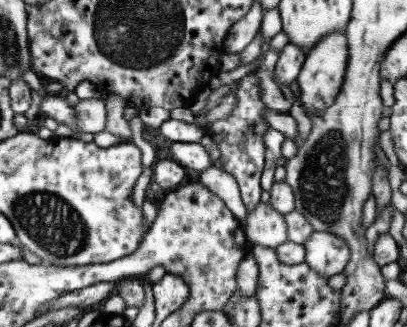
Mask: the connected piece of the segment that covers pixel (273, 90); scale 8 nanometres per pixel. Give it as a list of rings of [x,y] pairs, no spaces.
[[[270,48],[264,56],[262,65],[255,72],[259,79],[259,96],[260,99],[271,108],[276,108],[281,112],[288,112],[292,106],[288,98],[285,98],[281,89],[273,81],[271,77],[274,73],[276,62],[279,58],[279,52],[274,48]]]

